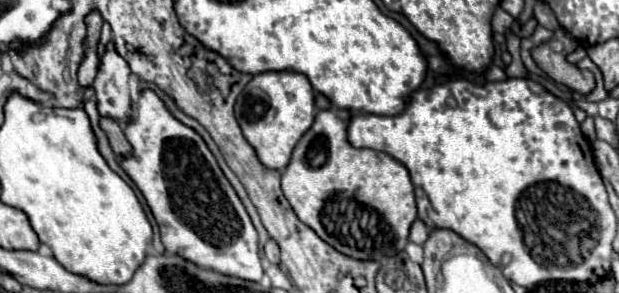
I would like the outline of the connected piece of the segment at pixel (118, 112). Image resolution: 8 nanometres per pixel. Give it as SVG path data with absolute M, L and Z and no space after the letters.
M115 44L105 46L105 54L99 60L97 76L93 82L97 110L103 116L111 116L125 124L131 118L131 96L129 96L129 66L115 50Z

